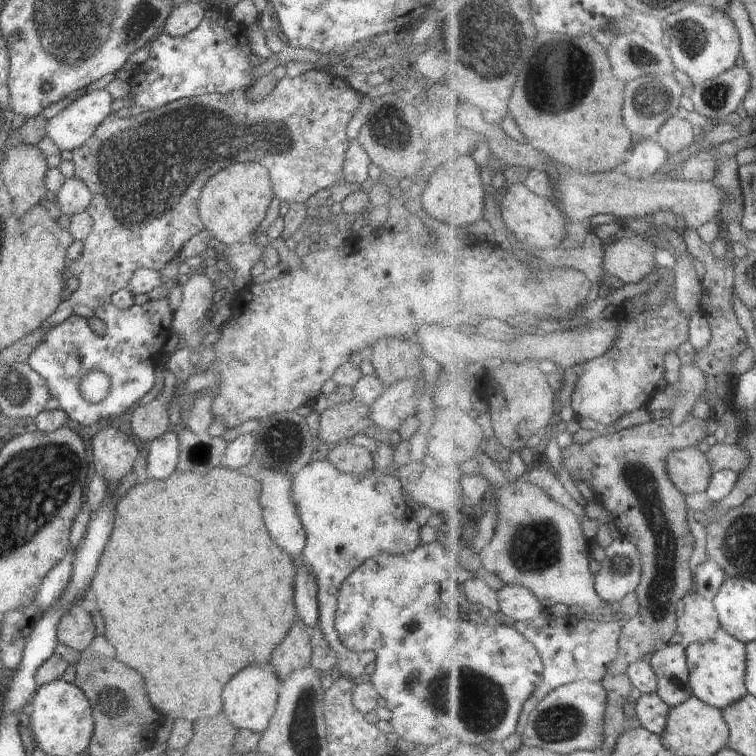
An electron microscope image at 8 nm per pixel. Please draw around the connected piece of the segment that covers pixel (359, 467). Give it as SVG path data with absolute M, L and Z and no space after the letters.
M349 441L340 442L328 455L328 460L343 473L361 473L375 466L372 455L364 447Z

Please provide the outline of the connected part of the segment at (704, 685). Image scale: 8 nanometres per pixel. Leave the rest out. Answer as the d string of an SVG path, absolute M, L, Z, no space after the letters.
M722 627L716 638L709 640L708 643L692 643L687 648L692 670L692 686L698 698L724 710L749 695L747 684L749 653L745 642Z

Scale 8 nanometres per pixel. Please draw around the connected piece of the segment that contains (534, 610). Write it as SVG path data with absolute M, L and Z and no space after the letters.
M505 584L497 593L502 612L516 621L531 621L546 611L541 598L527 586Z

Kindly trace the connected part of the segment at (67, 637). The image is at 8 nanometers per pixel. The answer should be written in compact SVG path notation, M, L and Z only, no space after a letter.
M90 591L88 596L84 596L82 599L73 603L73 605L64 613L64 616L61 616L57 626L57 637L59 642L65 647L70 647L80 652L86 650L86 648L90 646L92 639L96 636L93 618L88 610L85 610L82 606L82 601L87 597L91 597Z

